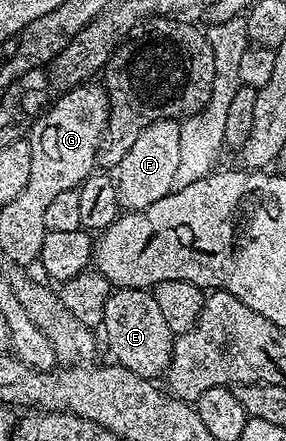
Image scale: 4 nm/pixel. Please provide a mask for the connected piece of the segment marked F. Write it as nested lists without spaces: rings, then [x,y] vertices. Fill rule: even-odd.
[[[162,119],[144,127],[138,139],[116,167],[116,181],[121,203],[131,211],[145,209],[169,195],[180,170],[180,128],[177,120]]]

